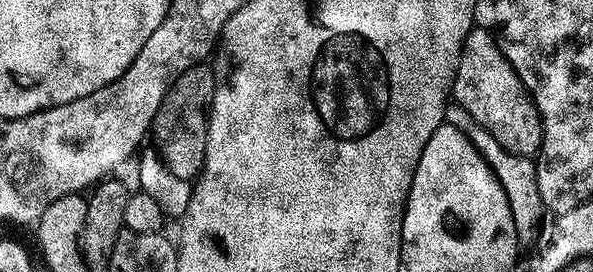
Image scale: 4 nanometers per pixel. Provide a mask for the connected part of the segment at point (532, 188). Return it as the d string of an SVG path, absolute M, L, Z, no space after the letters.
M455 101L449 102L448 108L445 109L444 122L454 125L454 129L462 132L478 149L478 153L484 158L485 162L488 163L489 170L493 172L497 182L501 185L502 193L505 194L505 199L510 207L510 217L513 218L514 229L521 244L535 244L542 230L540 218L546 215L544 202L538 193L535 162L529 156L515 155L502 145L498 145L498 141L494 141L494 137L490 137L490 133L486 133L486 129L482 129L482 125L478 125L474 121L474 117L470 117L470 113L466 113L466 109L462 109Z

